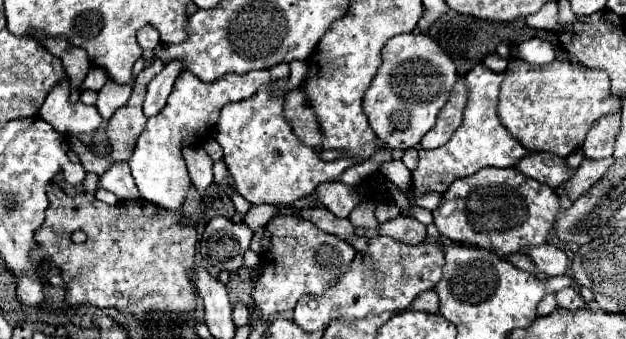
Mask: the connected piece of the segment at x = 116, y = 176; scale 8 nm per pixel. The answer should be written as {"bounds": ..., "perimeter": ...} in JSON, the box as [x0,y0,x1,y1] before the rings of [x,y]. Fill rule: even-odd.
{"bounds":[100,64,290,210],"perimeter":[[[278,64],[274,68],[248,72],[244,76],[228,74],[222,80],[206,84],[206,82],[200,82],[190,72],[182,72],[176,78],[176,84],[168,98],[168,104],[154,118],[148,118],[148,124],[136,142],[136,150],[128,162],[132,174],[122,162],[112,164],[106,170],[106,174],[100,176],[102,188],[115,194],[120,201],[137,200],[142,196],[144,200],[148,200],[156,206],[162,206],[168,210],[178,210],[184,204],[186,194],[190,192],[190,186],[192,186],[182,150],[198,146],[208,138],[208,134],[212,132],[210,128],[216,126],[220,110],[226,104],[246,100],[246,98],[254,96],[256,92],[260,92],[262,88],[266,88],[270,82],[288,78],[288,74],[290,74],[288,64]]]}

